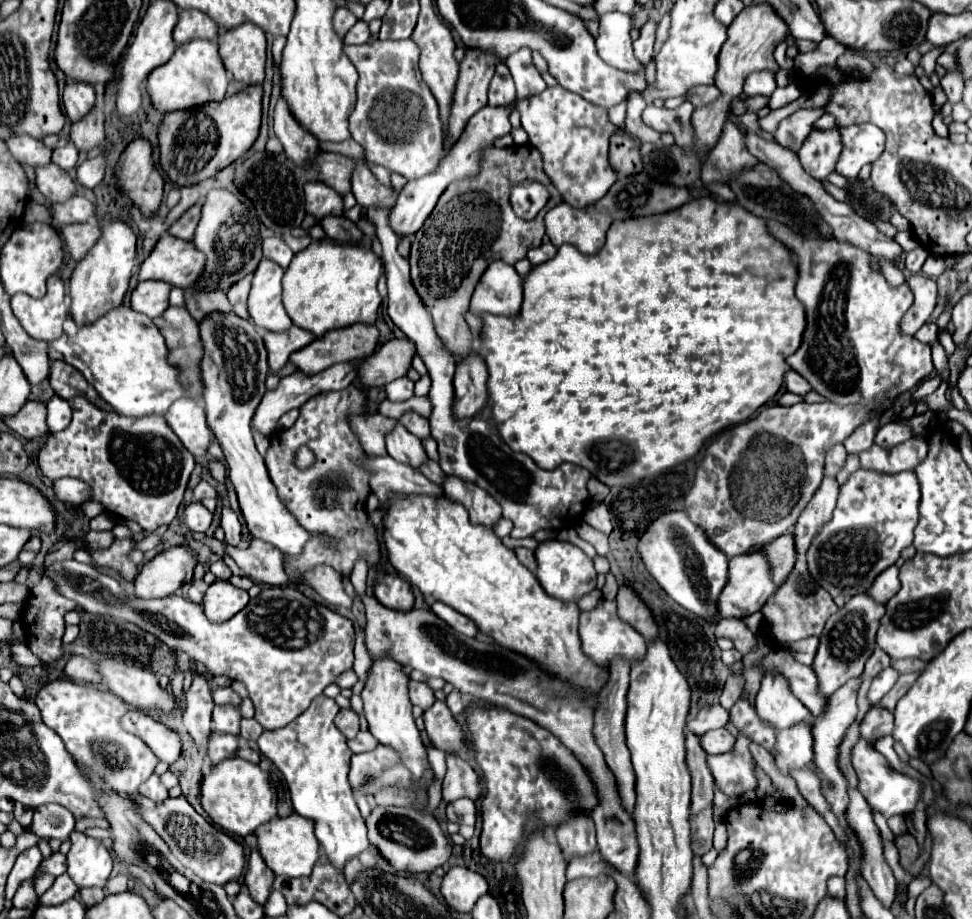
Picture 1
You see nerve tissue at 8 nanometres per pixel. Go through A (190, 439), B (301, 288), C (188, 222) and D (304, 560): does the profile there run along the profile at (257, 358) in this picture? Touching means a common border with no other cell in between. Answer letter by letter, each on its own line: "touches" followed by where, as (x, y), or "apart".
A: touches (206, 417)
B: apart
C: apart
D: touches (279, 496)

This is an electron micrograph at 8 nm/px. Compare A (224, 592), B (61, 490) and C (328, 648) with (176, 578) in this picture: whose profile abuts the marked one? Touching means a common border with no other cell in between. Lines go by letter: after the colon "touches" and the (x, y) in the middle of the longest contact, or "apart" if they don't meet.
A: apart
B: apart
C: touches (153, 597)

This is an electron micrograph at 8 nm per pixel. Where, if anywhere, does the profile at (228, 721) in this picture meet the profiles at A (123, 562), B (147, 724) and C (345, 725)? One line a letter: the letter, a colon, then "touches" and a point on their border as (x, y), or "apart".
A: apart
B: apart
C: apart

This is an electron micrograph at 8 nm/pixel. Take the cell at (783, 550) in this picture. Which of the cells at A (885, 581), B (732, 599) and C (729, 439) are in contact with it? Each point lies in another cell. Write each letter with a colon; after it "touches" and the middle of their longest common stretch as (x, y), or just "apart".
A: apart
B: touches (771, 566)
C: touches (777, 537)

